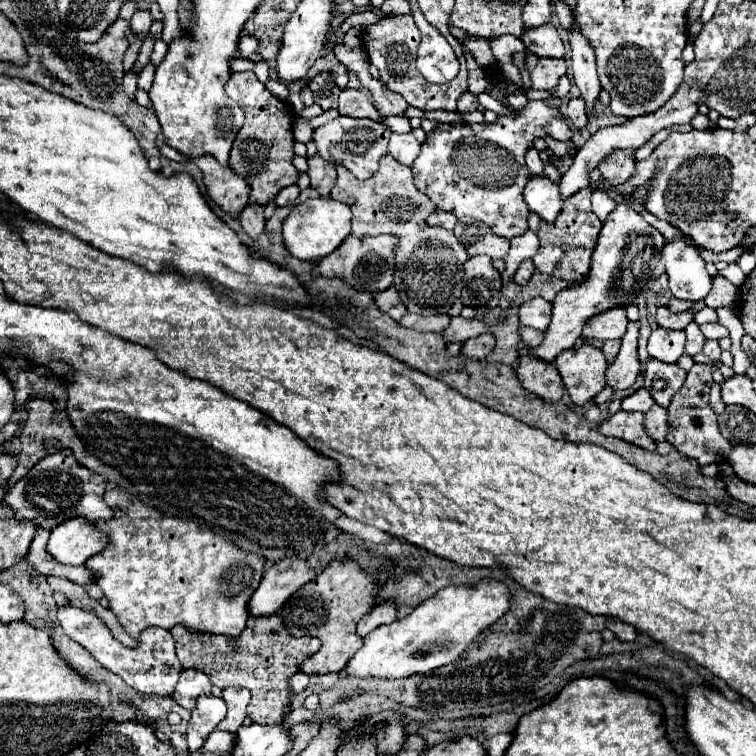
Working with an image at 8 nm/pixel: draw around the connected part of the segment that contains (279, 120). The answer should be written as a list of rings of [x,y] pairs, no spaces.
[[[252,71],[232,73],[230,81],[226,83],[226,93],[246,113],[246,123],[238,131],[234,147],[230,151],[230,169],[248,181],[250,203],[266,205],[278,195],[280,189],[296,183],[296,179],[298,179],[298,171],[292,165],[292,157],[294,157],[292,117],[294,117],[294,111],[290,109],[288,103],[270,95],[268,89],[256,79],[256,75]]]

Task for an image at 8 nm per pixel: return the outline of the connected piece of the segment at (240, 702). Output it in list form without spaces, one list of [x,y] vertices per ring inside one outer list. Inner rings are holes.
[[[226,687],[222,691],[222,699],[228,705],[228,715],[224,717],[224,721],[220,721],[218,729],[236,733],[246,717],[246,707],[250,703],[250,691],[240,689],[240,687]]]

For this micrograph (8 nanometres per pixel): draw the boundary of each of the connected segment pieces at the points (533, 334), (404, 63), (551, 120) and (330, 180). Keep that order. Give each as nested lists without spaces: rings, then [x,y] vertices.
[[[522,327],[520,329],[520,343],[524,347],[538,347],[538,343],[542,343],[542,331],[534,331],[530,327]]]
[[[396,15],[396,17],[384,17],[382,21],[378,21],[376,25],[370,25],[364,31],[364,47],[368,51],[368,59],[370,63],[380,71],[380,81],[400,93],[408,105],[418,107],[422,111],[432,111],[432,109],[444,109],[444,111],[456,111],[456,99],[458,95],[466,93],[468,89],[468,77],[466,77],[466,59],[464,59],[463,44],[456,39],[451,33],[446,39],[453,48],[458,61],[460,61],[460,73],[456,75],[454,81],[442,83],[442,85],[434,85],[428,83],[424,77],[420,77],[418,69],[416,69],[416,49],[420,45],[420,31],[414,25],[414,19],[410,15]]]
[[[504,95],[495,97],[506,106],[510,114],[498,115],[496,123],[438,123],[432,133],[428,133],[422,143],[422,151],[410,165],[414,173],[414,185],[418,191],[428,195],[432,203],[456,217],[472,217],[486,223],[496,235],[512,239],[528,231],[528,211],[522,199],[524,185],[528,183],[528,171],[524,155],[534,147],[536,139],[552,137],[556,141],[572,139],[572,125],[564,119],[558,107],[550,107],[544,101],[528,101],[524,109],[510,109]]]
[[[320,155],[306,157],[308,159],[308,177],[310,177],[310,187],[316,189],[322,197],[330,197],[330,191],[336,181],[336,169],[334,163],[324,161]]]

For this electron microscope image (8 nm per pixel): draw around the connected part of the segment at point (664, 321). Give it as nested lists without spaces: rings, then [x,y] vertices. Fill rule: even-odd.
[[[660,307],[654,315],[656,325],[668,331],[684,331],[686,325],[692,321],[692,313],[684,311],[684,313],[670,313],[666,307]]]

